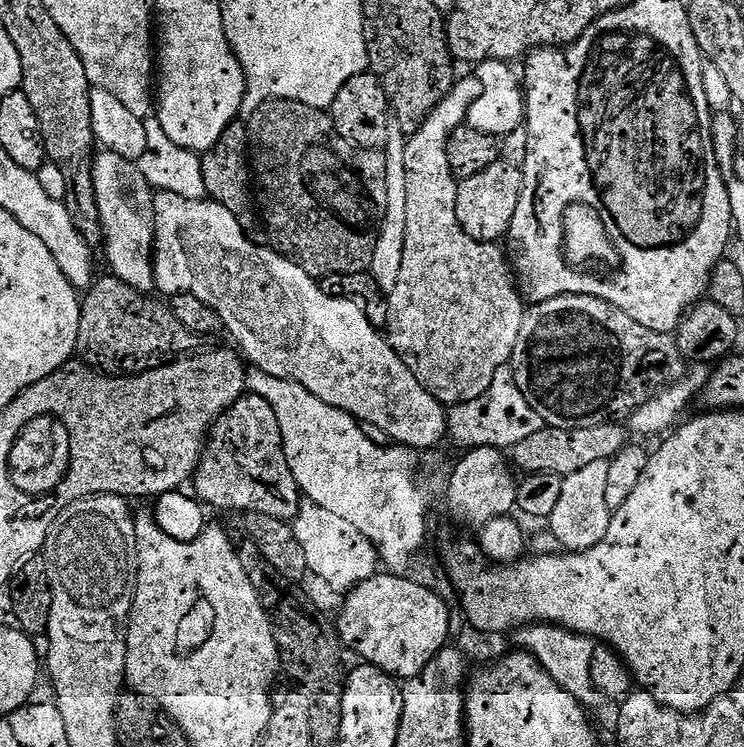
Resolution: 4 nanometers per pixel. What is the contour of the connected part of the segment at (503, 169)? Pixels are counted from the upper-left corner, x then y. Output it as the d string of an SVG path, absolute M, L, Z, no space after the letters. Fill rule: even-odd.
M504 158L494 162L494 166L486 166L486 170L482 170L478 174L463 177L458 184L458 202L456 203L458 222L462 226L462 230L466 234L470 234L470 238L475 240L485 242L503 241L503 236L507 237L509 235L508 227L514 218L514 212L518 210L518 202L522 198L523 189L523 171L519 167L515 168L514 165L507 164L507 159Z

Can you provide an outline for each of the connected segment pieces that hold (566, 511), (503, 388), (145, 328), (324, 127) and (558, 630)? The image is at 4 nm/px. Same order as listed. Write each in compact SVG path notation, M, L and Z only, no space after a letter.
M599 460L586 466L586 470L578 470L564 477L562 495L558 497L558 506L554 506L554 514L550 518L550 531L557 536L561 549L570 552L585 552L610 530L613 511L606 504L606 484L609 481L609 461Z
M508 364L500 368L499 377L496 377L486 394L470 402L453 405L447 413L449 441L452 440L462 450L478 447L510 450L518 442L530 438L545 427L543 418L526 402L525 395L517 387L516 377Z
M105 274L97 279L92 287L83 293L80 306L80 321L78 322L78 342L76 352L79 359L87 364L89 369L99 370L109 376L136 376L139 372L149 372L164 365L175 365L176 359L187 358L201 347L201 337L192 332L173 314L167 303L159 304L151 300L151 295L126 286L118 277Z
M265 100L259 108L254 110L254 114L247 117L246 125L248 127L248 150L250 153L250 172L254 177L256 175L256 186L254 185L254 200L258 205L260 203L260 212L264 215L264 224L268 227L267 243L275 251L287 260L293 260L306 274L313 278L320 276L356 276L359 272L367 273L374 262L375 246L372 244L372 212L376 212L376 225L381 228L384 225L384 215L388 212L388 161L385 153L378 156L368 156L368 154L358 154L356 164L354 156L348 156L350 146L346 145L346 154L338 160L338 146L344 140L336 133L336 127L332 121L331 115L327 111L319 108L311 108L302 102L293 100Z
M547 622L529 623L527 626L521 627L515 636L517 642L520 643L517 645L533 656L544 667L546 674L550 674L550 678L554 678L554 682L558 682L558 686L562 686L562 690L569 692L590 713L593 721L599 724L600 720L601 729L603 729L602 727L611 729L615 725L618 715L617 701L604 696L594 686L592 663L597 645L592 637L583 636L581 632L572 632L558 624Z

